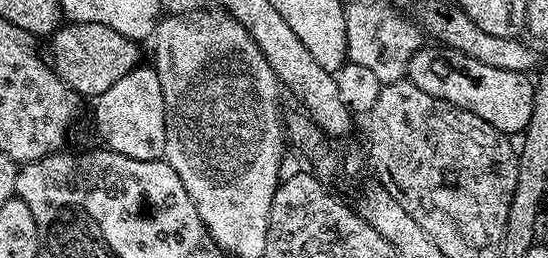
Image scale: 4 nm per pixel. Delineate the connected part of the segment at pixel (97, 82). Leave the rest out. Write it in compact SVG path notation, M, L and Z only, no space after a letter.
M67 22L54 32L49 43L48 59L55 73L83 97L97 97L112 89L112 85L116 85L116 81L124 77L124 73L139 66L141 59L138 58L142 55L138 48L141 47L139 40L124 37L124 33L108 29L108 25L95 23Z

